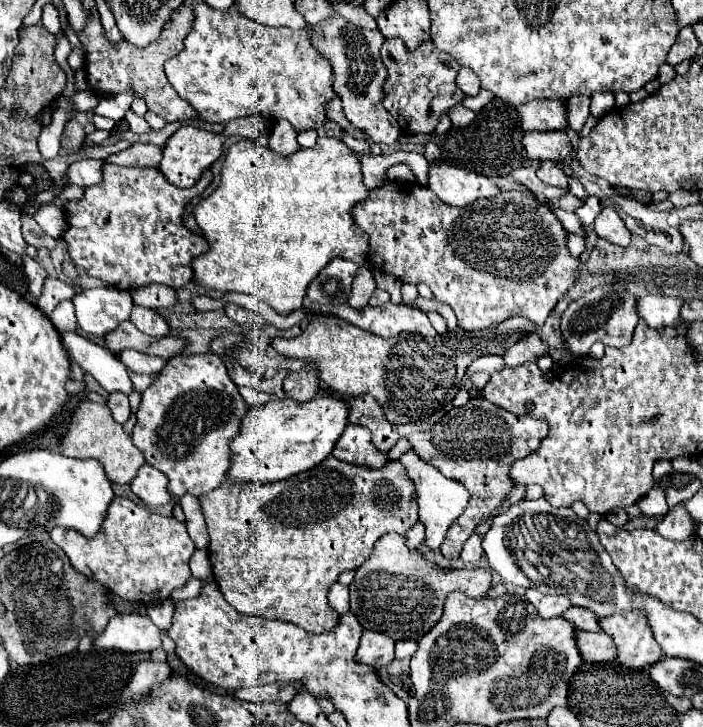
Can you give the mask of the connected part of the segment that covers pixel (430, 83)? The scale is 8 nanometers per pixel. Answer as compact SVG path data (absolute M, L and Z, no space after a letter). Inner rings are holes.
M385 39L381 47L381 59L389 71L383 105L391 115L395 115L405 133L433 133L441 115L451 111L455 105L461 105L467 97L455 81L459 63L455 63L451 55L435 49L431 41L425 41L411 51L401 39Z

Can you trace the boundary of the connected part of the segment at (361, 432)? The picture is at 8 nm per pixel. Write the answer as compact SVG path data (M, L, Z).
M349 423L345 427L345 433L335 445L333 455L347 463L359 463L369 467L383 467L389 461L389 455L373 445L367 427L355 423Z

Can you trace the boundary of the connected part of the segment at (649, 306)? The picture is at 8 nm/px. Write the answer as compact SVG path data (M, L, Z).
M647 295L639 297L639 317L645 319L651 327L667 327L677 325L681 321L683 299L679 297L663 297L663 295Z

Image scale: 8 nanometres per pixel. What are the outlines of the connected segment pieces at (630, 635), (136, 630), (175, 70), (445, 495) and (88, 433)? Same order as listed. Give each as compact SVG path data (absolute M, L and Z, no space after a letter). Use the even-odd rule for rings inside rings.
M632 609L615 613L611 617L599 619L599 623L603 631L615 639L619 651L617 663L631 669L643 669L645 665L663 659L663 653L653 639L643 610Z
M137 613L115 615L103 633L93 639L95 649L121 651L155 651L161 647L161 629L147 617Z
M197 3L195 7L193 7L193 15L195 15L195 19L193 19L193 25L191 25L191 31L187 33L187 37L185 37L185 49L181 51L181 53L177 53L175 57L171 57L167 63L165 63L165 75L167 75L167 79L169 79L169 83L171 83L171 87L179 93L179 97L181 99L185 99L197 113L199 113L199 119L201 121L205 121L205 123L229 123L229 121L233 121L233 119L239 119L239 117L251 117L251 115L255 115L255 113L259 113L259 115L263 115L265 119L287 119L297 131L309 131L309 129L315 129L315 127L319 127L319 125L323 125L323 123L327 123L327 115L325 115L325 105L331 101L331 99L335 99L337 97L337 93L333 91L333 67L331 67L331 63L329 63L329 59L325 59L317 49L315 49L315 45L313 45L313 41L311 41L311 31L309 31L309 27L305 27L305 29L301 29L301 31L293 31L293 29L289 29L289 27L261 27L259 23L255 23L253 19L249 19L249 17L245 17L241 11L239 11L239 5L231 5L227 11L217 11L217 9L213 9L213 7L209 7L207 3Z
M411 449L407 453L403 453L399 457L399 461L405 465L407 469L407 475L413 479L415 483L415 489L417 489L417 503L419 503L419 521L425 525L427 529L427 545L431 549L439 549L451 523L455 523L455 519L459 519L459 515L463 515L469 499L471 499L471 493L467 491L467 487L463 487L463 483L455 481L455 479L445 479L431 463L419 459L419 455Z
M83 401L71 417L69 431L65 439L61 441L61 453L67 457L77 457L77 459L99 459L111 479L111 483L131 483L137 475L137 471L143 467L145 457L143 453L133 445L131 435L123 431L123 427L113 419L111 409L101 403L93 401Z

